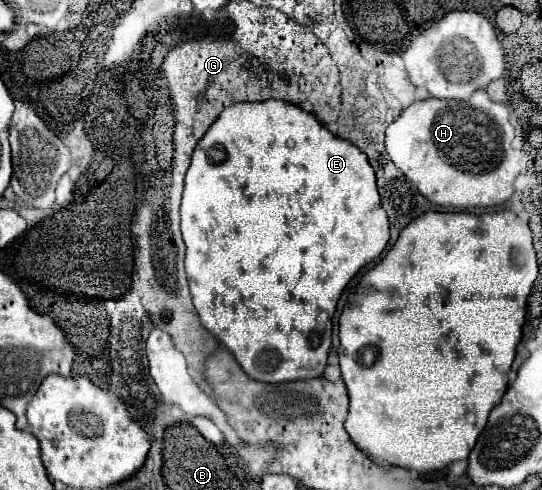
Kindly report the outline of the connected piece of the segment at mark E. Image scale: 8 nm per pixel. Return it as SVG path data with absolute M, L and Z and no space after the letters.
M284 100L266 102L238 102L222 110L216 122L208 128L202 140L196 144L192 154L192 164L186 172L184 196L180 206L182 236L186 244L186 276L190 286L192 302L200 314L202 326L212 332L236 358L240 368L254 380L280 384L292 380L310 380L322 376L326 368L326 358L330 350L332 316L336 312L338 298L354 274L376 258L388 244L388 218L380 204L380 194L376 190L374 168L370 166L366 154L362 154L354 144L330 134L314 114L304 112Z

